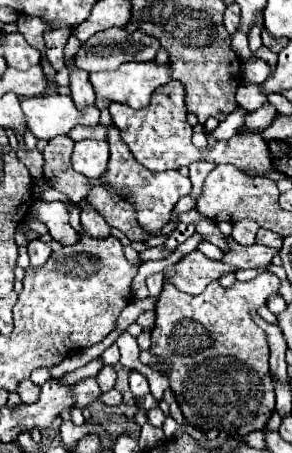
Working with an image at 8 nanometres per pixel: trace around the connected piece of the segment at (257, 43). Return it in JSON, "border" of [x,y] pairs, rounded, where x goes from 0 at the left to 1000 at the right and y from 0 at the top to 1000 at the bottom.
{"border":[[[884,38],[877,55],[856,64],[856,113],[863,113],[863,121],[877,121],[884,108],[897,104],[897,86],[890,86],[897,60],[904,60],[904,55],[897,55],[897,38]]]}

